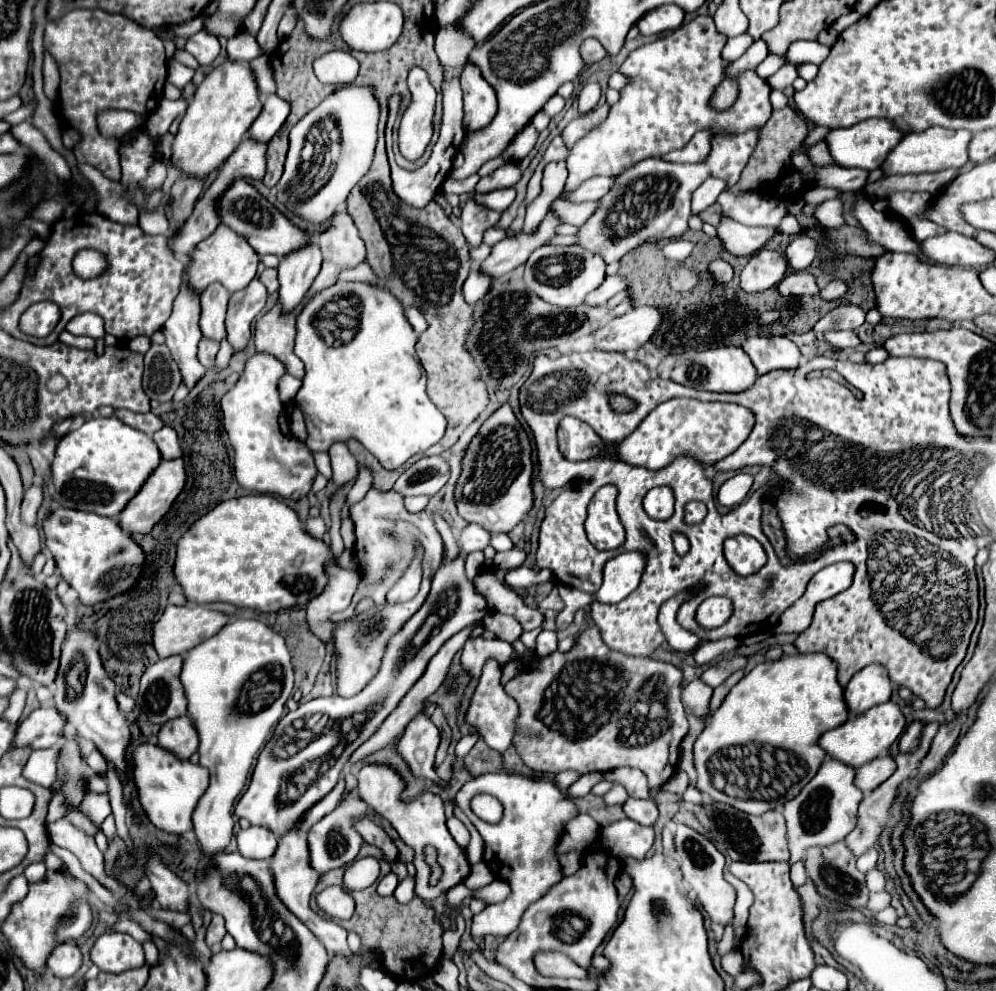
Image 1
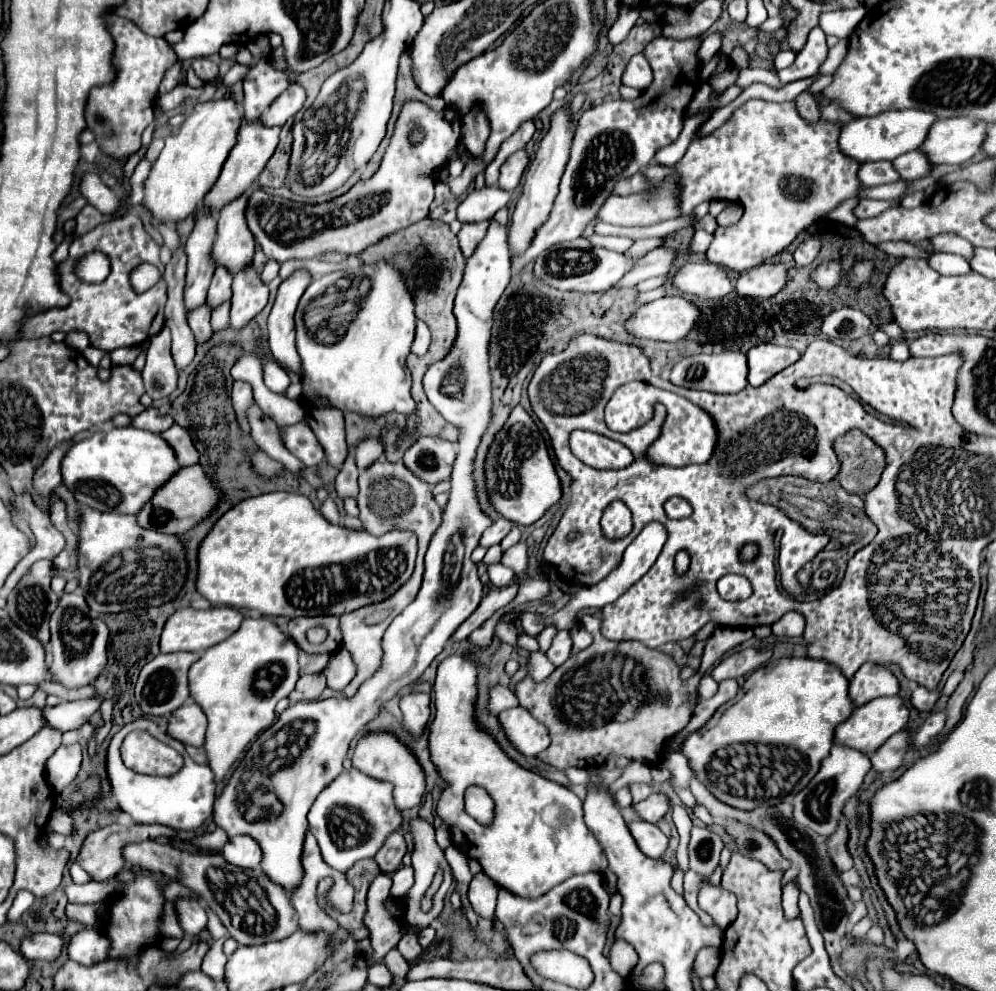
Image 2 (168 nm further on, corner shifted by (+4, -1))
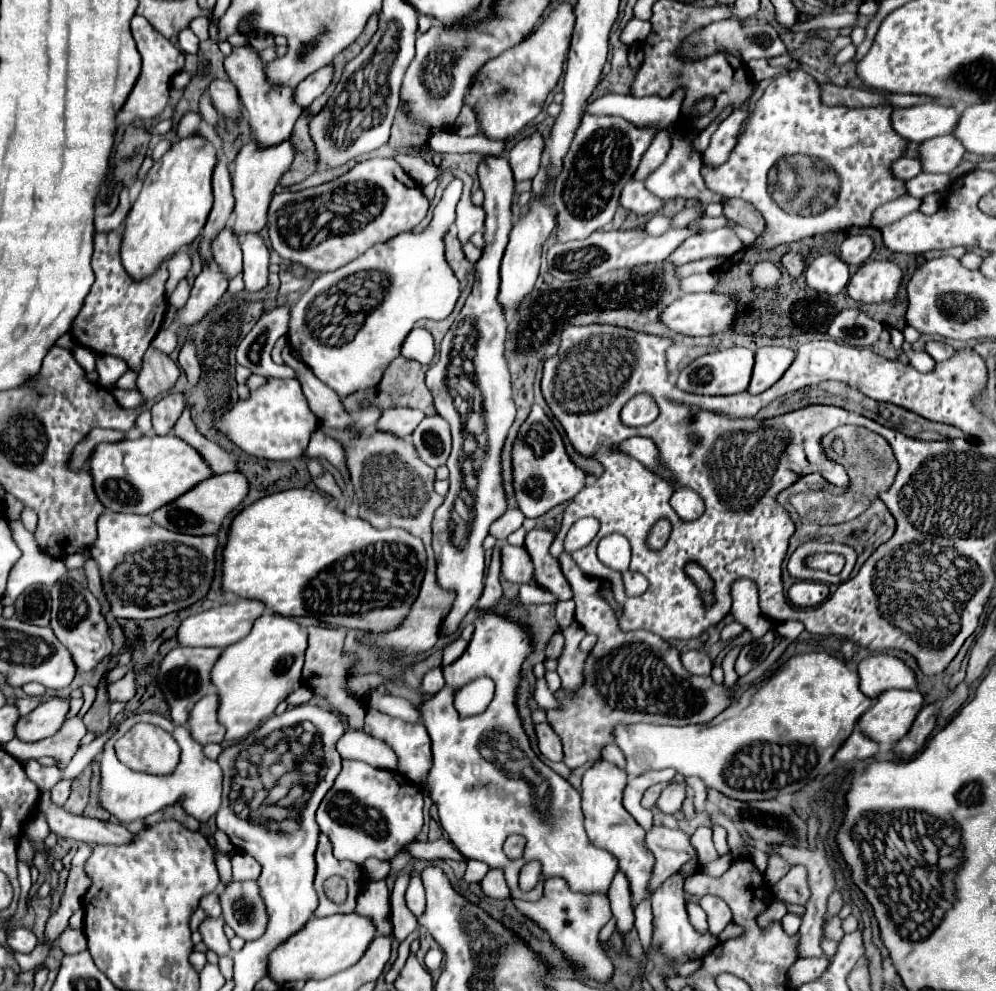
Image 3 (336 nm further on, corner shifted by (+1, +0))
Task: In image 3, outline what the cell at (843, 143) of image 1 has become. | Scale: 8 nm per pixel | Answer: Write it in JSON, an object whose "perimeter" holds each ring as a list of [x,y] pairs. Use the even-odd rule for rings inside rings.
{"perimeter":[[[918,103],[906,109],[894,109],[892,127],[908,141],[924,143],[932,137],[954,133],[960,113],[956,107],[940,103]]]}

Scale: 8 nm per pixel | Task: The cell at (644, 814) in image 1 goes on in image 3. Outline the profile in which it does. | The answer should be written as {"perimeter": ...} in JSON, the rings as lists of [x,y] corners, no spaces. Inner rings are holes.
{"perimeter":[[[680,781],[680,783],[670,783],[664,791],[662,791],[662,795],[660,795],[660,799],[658,799],[658,807],[664,811],[664,813],[676,813],[676,811],[680,811],[680,807],[682,807],[682,803],[684,803],[684,799],[686,799],[686,781]]]}

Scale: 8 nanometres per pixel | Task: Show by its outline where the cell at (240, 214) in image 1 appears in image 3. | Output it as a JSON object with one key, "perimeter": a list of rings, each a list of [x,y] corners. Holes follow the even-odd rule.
{"perimeter":[[[373,158],[354,165],[348,173],[318,187],[274,195],[268,209],[272,247],[282,259],[302,263],[316,273],[334,271],[358,259],[372,245],[386,243],[398,233],[412,231],[424,219],[428,199],[418,187],[408,187],[406,183],[412,181],[396,161]],[[368,183],[376,187],[368,187]],[[390,195],[396,195],[394,205],[390,205]]]}

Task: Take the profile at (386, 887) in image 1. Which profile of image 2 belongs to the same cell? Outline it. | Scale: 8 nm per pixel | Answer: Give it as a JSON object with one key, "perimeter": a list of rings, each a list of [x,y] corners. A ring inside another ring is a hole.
{"perimeter":[[[379,874],[367,894],[367,914],[365,914],[365,926],[369,928],[371,944],[375,950],[375,964],[397,946],[406,930],[399,921],[389,918],[389,912],[385,910],[385,900],[389,898],[391,878],[387,874]]]}

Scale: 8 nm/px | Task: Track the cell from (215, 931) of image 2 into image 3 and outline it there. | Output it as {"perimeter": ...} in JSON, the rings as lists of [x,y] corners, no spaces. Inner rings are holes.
{"perimeter":[[[210,893],[200,901],[200,907],[210,915],[210,917],[220,917],[222,915],[222,907],[220,907],[220,899],[218,893]]]}

